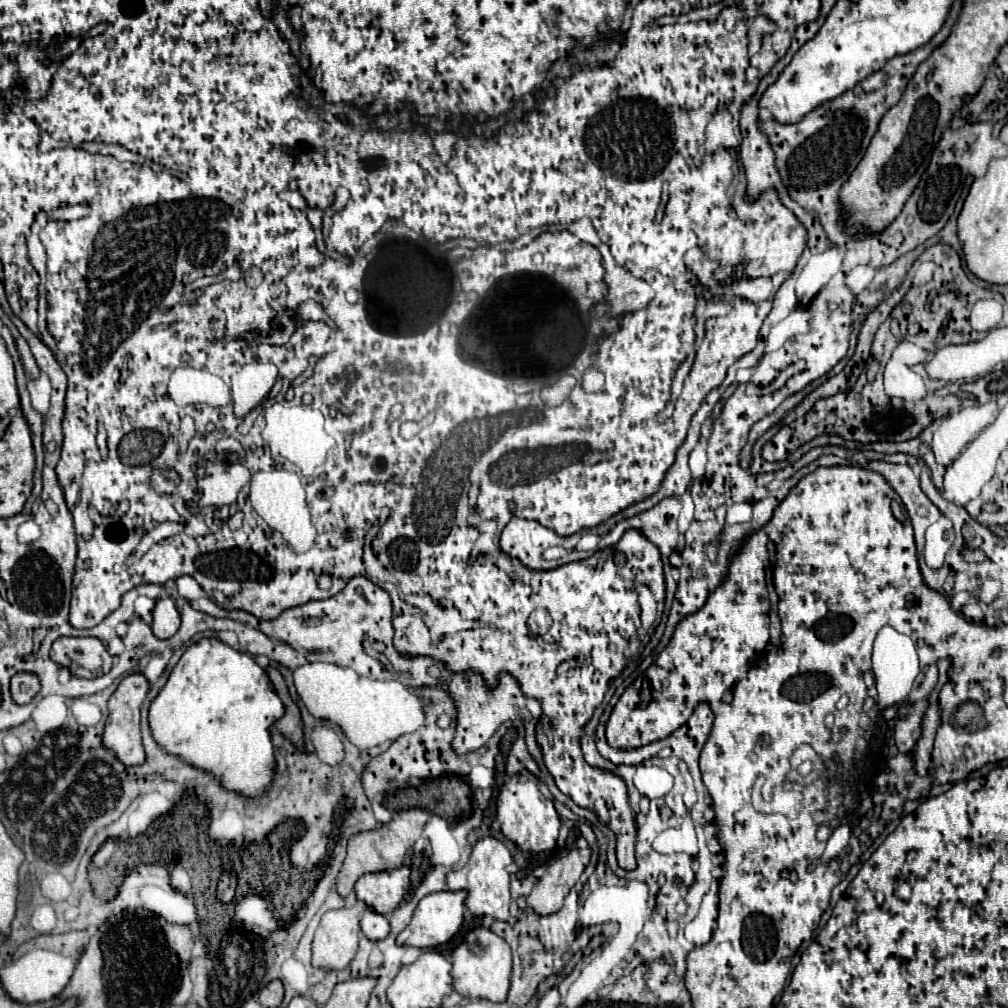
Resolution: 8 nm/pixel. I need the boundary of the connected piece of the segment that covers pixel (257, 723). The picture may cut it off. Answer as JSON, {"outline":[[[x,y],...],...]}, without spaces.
{"outline":[[[211,637],[187,647],[179,663],[173,667],[167,685],[149,707],[149,727],[155,741],[169,753],[181,755],[187,763],[213,773],[223,787],[243,795],[259,795],[273,779],[273,745],[269,727],[285,713],[271,679],[247,653]]]}

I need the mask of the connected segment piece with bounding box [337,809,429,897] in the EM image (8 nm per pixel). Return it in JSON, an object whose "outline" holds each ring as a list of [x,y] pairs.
{"outline":[[[407,809],[407,811],[401,811],[397,817],[393,817],[387,825],[367,831],[367,833],[357,833],[355,837],[351,837],[349,849],[347,849],[347,859],[343,863],[339,877],[337,877],[337,893],[341,897],[347,897],[353,891],[353,885],[357,883],[357,879],[367,873],[381,873],[381,871],[399,869],[403,865],[409,849],[421,837],[427,821],[429,821],[429,813],[425,809]]]}

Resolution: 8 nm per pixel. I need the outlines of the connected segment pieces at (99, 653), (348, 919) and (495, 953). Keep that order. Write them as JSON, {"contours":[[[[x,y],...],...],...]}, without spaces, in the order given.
{"contours":[[[[61,637],[53,643],[51,659],[83,679],[105,675],[113,665],[113,657],[95,637]]],[[[353,907],[327,911],[315,931],[313,967],[345,969],[357,953],[359,937],[359,915]]],[[[485,927],[473,929],[465,941],[453,951],[453,989],[471,999],[489,999],[501,1003],[507,999],[509,993],[509,979],[511,979],[511,951],[509,945],[497,937],[493,931]]]]}

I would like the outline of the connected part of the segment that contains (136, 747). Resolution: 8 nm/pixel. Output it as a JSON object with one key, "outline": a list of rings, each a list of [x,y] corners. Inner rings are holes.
{"outline":[[[131,673],[119,683],[117,691],[109,699],[109,717],[107,717],[107,725],[105,725],[105,733],[103,733],[103,743],[125,765],[141,765],[147,759],[143,743],[141,743],[141,725],[139,725],[139,721],[141,721],[139,711],[141,711],[141,705],[145,701],[147,693],[149,693],[149,681],[145,679],[145,675]]]}

